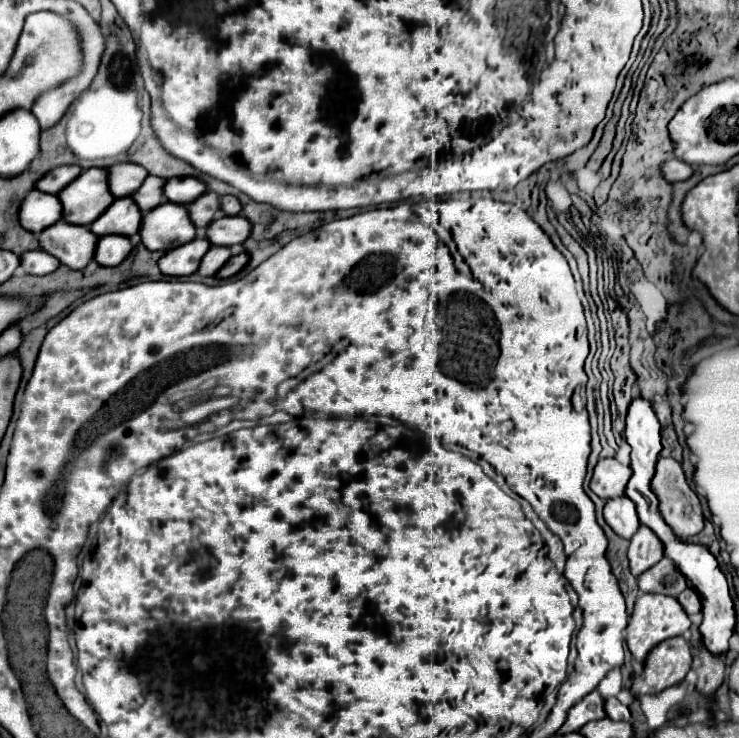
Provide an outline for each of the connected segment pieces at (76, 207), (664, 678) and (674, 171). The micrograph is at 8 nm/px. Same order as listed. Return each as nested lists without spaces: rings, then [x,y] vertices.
[[[92,167],[82,171],[78,179],[58,193],[58,199],[64,207],[64,221],[74,225],[94,223],[96,217],[114,203],[114,195],[106,181],[106,169]]]
[[[672,637],[666,639],[662,643],[658,643],[650,653],[648,653],[648,661],[644,663],[644,669],[640,675],[632,675],[632,683],[630,683],[630,693],[634,697],[642,697],[646,693],[660,693],[666,687],[672,687],[676,683],[680,683],[686,673],[692,667],[692,653],[690,653],[690,645],[682,639],[682,637]]]
[[[672,159],[672,161],[666,161],[666,165],[662,165],[662,173],[668,181],[686,181],[690,179],[690,175],[694,175],[696,167],[692,165],[686,165],[684,161],[678,161],[678,159]]]

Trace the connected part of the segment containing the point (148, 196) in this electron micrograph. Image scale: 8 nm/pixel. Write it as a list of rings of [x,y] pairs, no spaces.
[[[150,175],[144,185],[132,195],[132,199],[136,201],[136,205],[140,207],[142,213],[148,213],[152,207],[156,207],[158,203],[164,203],[166,197],[162,197],[162,185],[166,181],[162,177],[154,177]]]

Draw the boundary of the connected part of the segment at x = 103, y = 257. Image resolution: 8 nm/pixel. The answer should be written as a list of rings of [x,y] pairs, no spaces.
[[[100,237],[98,245],[96,245],[94,259],[100,265],[116,267],[130,255],[132,249],[134,249],[134,245],[128,237]]]

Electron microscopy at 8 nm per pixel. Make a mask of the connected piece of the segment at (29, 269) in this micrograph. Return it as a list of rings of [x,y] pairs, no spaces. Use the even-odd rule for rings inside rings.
[[[28,251],[20,257],[20,261],[22,261],[22,269],[28,275],[48,275],[60,267],[60,261],[46,251]]]

